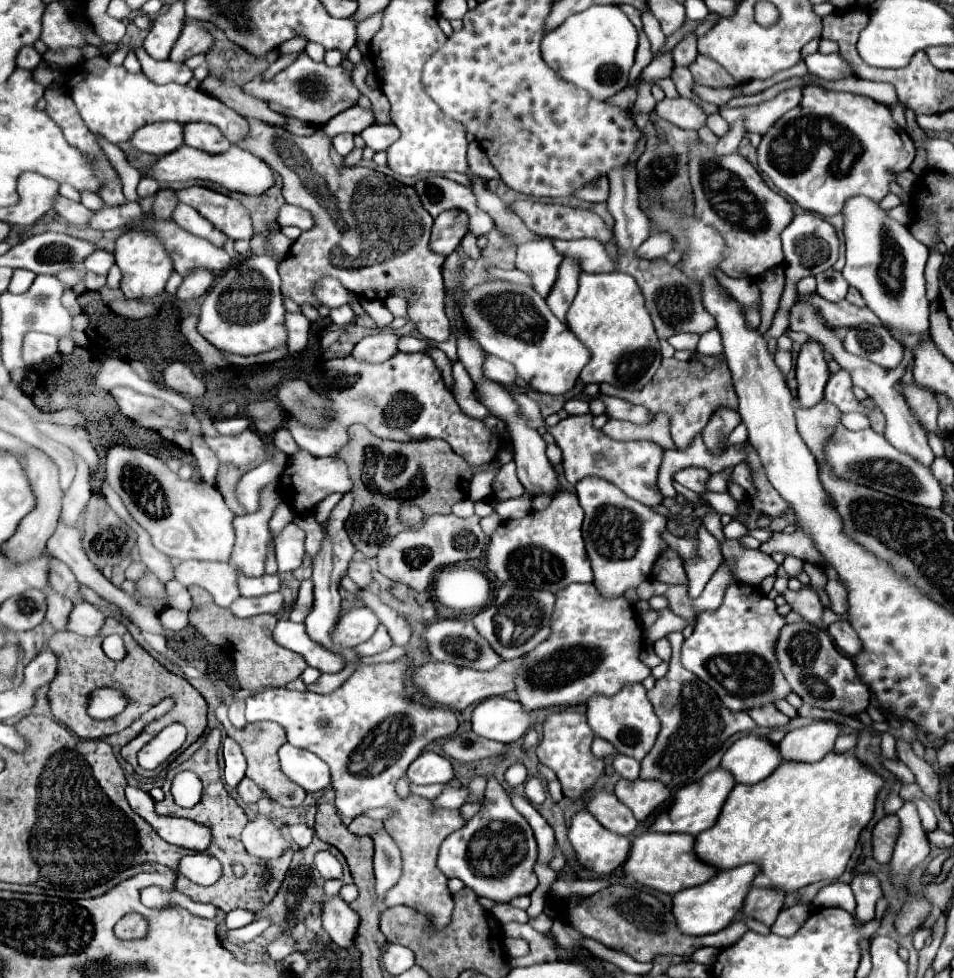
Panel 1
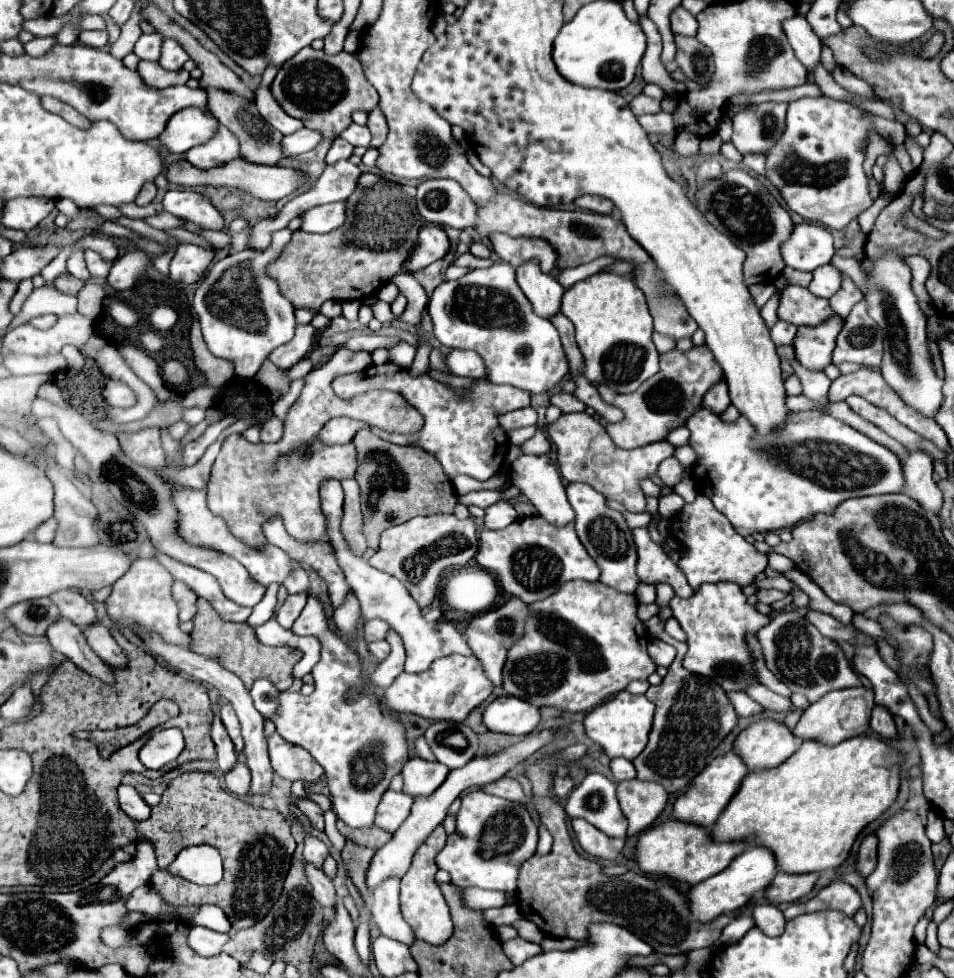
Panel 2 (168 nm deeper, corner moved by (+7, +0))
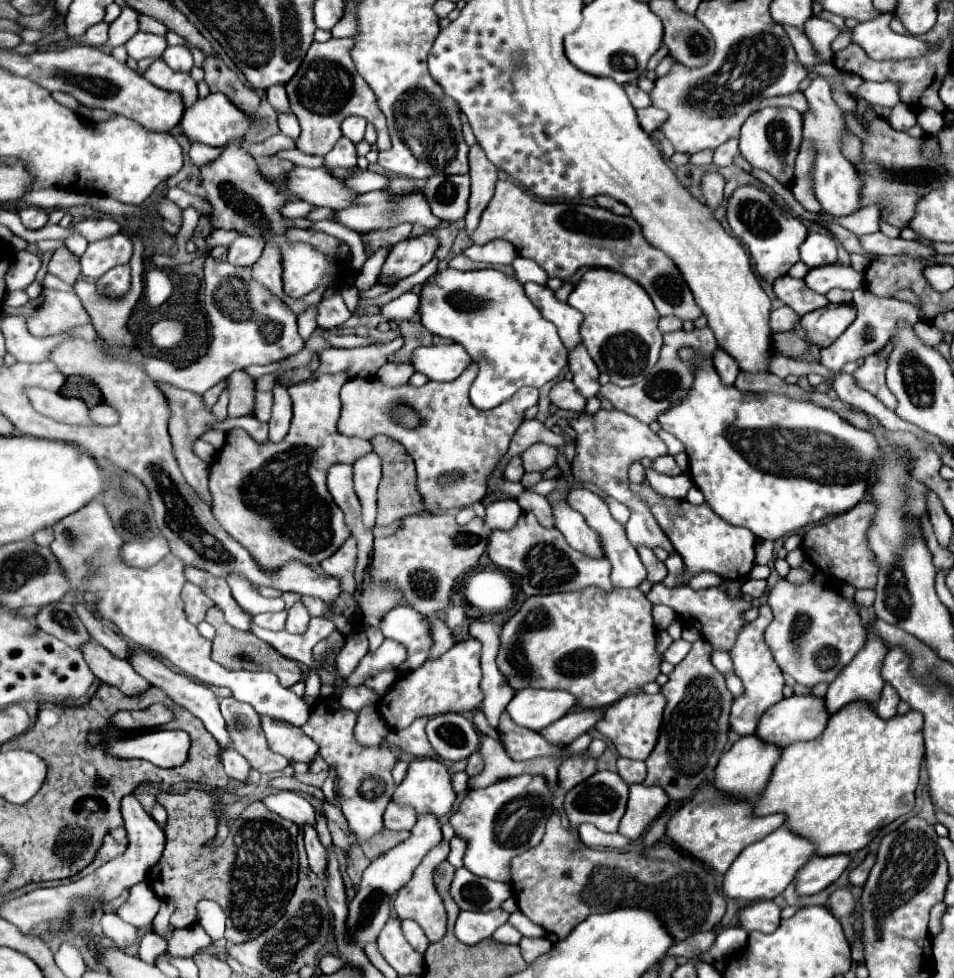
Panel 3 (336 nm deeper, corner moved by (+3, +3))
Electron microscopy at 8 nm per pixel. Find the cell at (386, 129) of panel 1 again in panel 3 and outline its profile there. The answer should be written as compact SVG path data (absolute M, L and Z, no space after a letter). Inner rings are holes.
M352 116L348 120L344 120L342 124L342 132L346 138L350 138L354 144L364 140L364 128L366 128L366 120L360 116Z

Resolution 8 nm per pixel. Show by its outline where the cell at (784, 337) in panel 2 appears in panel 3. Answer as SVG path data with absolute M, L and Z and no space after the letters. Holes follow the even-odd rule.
M780 306L778 310L772 312L770 316L770 326L774 332L790 332L796 328L798 324L798 316L788 308L788 306Z

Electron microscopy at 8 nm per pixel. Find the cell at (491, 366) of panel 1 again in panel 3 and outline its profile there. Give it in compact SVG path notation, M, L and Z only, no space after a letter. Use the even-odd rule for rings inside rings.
M438 344L438 346L422 346L412 354L412 366L418 372L424 372L430 380L450 382L458 378L468 366L472 358L460 344Z

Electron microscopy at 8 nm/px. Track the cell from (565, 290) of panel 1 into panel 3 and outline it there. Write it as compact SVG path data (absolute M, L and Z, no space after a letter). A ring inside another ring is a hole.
M582 342L568 352L568 366L570 366L570 372L574 374L572 382L578 388L578 392L584 398L598 396L598 390L600 390L598 368L596 368L594 360L588 356L588 352L586 352Z

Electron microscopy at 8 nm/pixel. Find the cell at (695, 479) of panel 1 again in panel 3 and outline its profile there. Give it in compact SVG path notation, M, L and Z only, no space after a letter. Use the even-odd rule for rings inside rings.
M670 454L656 458L656 460L652 462L652 468L656 468L656 472L666 474L666 476L678 476L678 474L682 474L682 470L678 468L674 456L670 456Z

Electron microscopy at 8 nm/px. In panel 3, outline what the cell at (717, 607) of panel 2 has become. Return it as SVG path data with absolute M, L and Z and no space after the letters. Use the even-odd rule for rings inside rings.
M654 584L650 594L648 594L648 600L652 604L670 606L684 624L696 626L702 640L706 640L712 646L712 652L730 652L736 638L738 638L738 634L748 624L744 620L744 612L750 608L750 602L746 602L742 598L734 598L728 592L720 590L718 586L706 588L706 590L692 590L688 586L684 586L684 588L666 588L662 584Z

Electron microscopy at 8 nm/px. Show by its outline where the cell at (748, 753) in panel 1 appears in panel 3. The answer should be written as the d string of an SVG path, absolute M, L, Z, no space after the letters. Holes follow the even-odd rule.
M810 694L804 696L790 696L780 700L778 704L774 704L772 708L768 708L758 726L756 726L756 736L760 740L766 740L768 744L774 744L778 748L786 748L794 742L808 742L808 740L816 740L820 736L820 732L824 730L824 724L828 720L828 712L824 710L824 700L812 698Z

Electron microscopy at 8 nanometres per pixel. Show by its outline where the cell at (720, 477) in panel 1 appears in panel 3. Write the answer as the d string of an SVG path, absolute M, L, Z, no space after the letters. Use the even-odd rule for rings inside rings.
M630 484L630 486L638 496L642 496L648 502L658 526L664 530L674 550L684 560L684 572L676 586L688 584L690 578L700 572L714 572L724 580L736 580L750 574L750 570L754 568L754 558L756 558L754 556L756 536L748 532L748 528L730 526L708 504L694 506L688 500L662 498L648 484Z

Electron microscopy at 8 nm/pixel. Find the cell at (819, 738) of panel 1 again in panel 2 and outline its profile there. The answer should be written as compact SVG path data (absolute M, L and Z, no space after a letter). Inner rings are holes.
M852 687L852 689L840 689L830 691L828 695L820 697L816 703L812 703L804 715L800 717L794 733L802 739L818 739L826 745L836 745L844 739L850 739L852 735L862 735L870 727L870 711L874 707L874 695L872 689L866 687Z

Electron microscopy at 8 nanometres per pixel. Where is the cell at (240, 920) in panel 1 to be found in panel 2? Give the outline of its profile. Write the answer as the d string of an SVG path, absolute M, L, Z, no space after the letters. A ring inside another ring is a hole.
M198 905L198 909L186 917L186 921L194 926L206 927L218 933L230 931L230 921L224 915L224 911L216 905Z

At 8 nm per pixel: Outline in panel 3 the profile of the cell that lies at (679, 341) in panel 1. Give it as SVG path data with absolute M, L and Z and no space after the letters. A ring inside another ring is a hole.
M498 182L494 198L482 212L480 224L472 234L474 244L488 244L496 238L514 244L520 256L528 256L542 264L550 278L570 278L582 266L600 266L622 272L636 280L652 298L660 316L676 316L694 322L702 316L694 304L690 288L680 278L678 268L664 256L664 252L650 248L640 226L630 216L616 216L600 206L552 204L532 198L514 182Z

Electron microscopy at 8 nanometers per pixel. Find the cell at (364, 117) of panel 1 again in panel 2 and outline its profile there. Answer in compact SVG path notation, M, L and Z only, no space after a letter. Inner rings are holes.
M300 129L288 137L282 139L282 155L284 157L298 157L300 153L306 153L306 151L312 151L322 139L322 135L318 131L312 131L312 129Z

